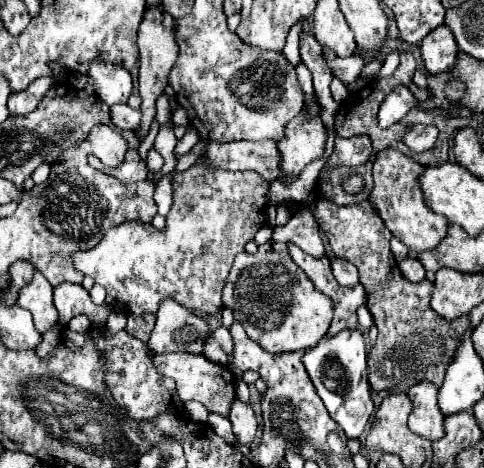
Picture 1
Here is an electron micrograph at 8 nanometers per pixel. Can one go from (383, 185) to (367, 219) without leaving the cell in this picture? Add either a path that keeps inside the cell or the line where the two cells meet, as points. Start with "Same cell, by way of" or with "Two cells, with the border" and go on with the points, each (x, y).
Two cells, with the border (368, 200), (370, 200), (372, 207), (375, 209), (375, 212), (382, 218), (384, 225), (392, 232), (393, 236)

